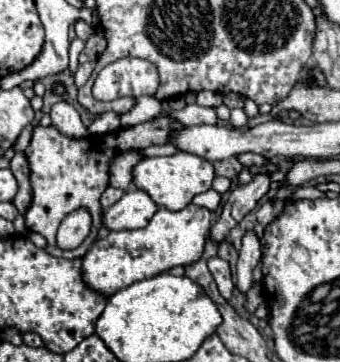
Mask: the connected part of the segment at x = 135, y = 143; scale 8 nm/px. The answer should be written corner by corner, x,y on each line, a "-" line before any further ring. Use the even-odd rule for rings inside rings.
156,118
152,122
146,124
138,124
132,128
120,128
114,134
106,134
106,136
88,136
82,140
70,140
66,136
62,136
54,126
34,126
32,132
32,140
30,146
24,150
28,166
30,166
30,186
32,186
32,204
26,210
24,218
26,218
26,228
32,232
42,234
48,240
46,250
52,256
58,258
80,258
86,254
86,250
90,248
90,244
96,240
96,232
102,226
102,206
100,206
100,196
102,192
108,188
108,166
110,160
118,154
118,152
126,152
126,150
140,150
152,144
166,144
170,130
182,128
180,122
174,122
170,118
-
86,208
92,216
92,230
88,234
88,238
74,250
62,250
56,246
56,230
60,226
60,222
74,210

